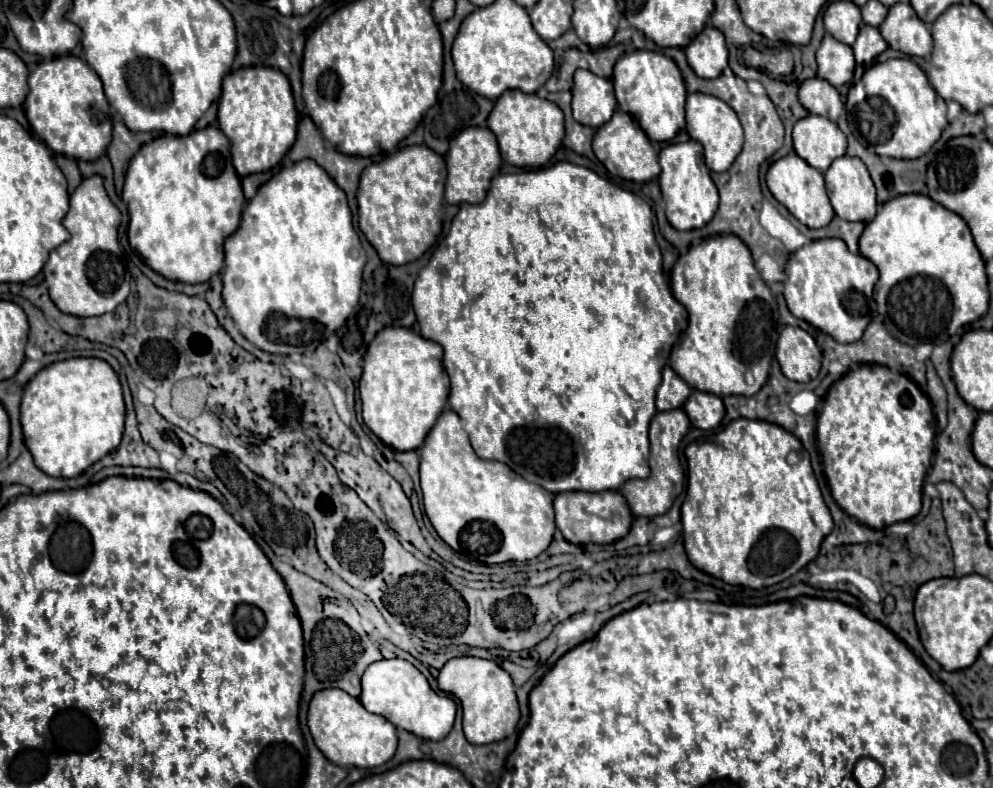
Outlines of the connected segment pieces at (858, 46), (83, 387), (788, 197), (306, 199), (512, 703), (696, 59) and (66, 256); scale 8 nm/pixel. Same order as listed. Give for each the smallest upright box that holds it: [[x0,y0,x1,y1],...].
[[852,25,888,69],[20,357,124,477],[766,153,834,229],[222,159,366,353],[438,657,520,745],[684,27,728,79],[44,175,130,317]]

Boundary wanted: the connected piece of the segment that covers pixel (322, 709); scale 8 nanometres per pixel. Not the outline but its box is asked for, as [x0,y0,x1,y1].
[308,687,398,769]

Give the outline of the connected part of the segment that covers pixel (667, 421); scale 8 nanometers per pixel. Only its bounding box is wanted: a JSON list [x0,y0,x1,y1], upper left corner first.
[620,409,690,517]

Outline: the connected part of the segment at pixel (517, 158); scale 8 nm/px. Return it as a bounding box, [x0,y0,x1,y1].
[488,91,564,167]

